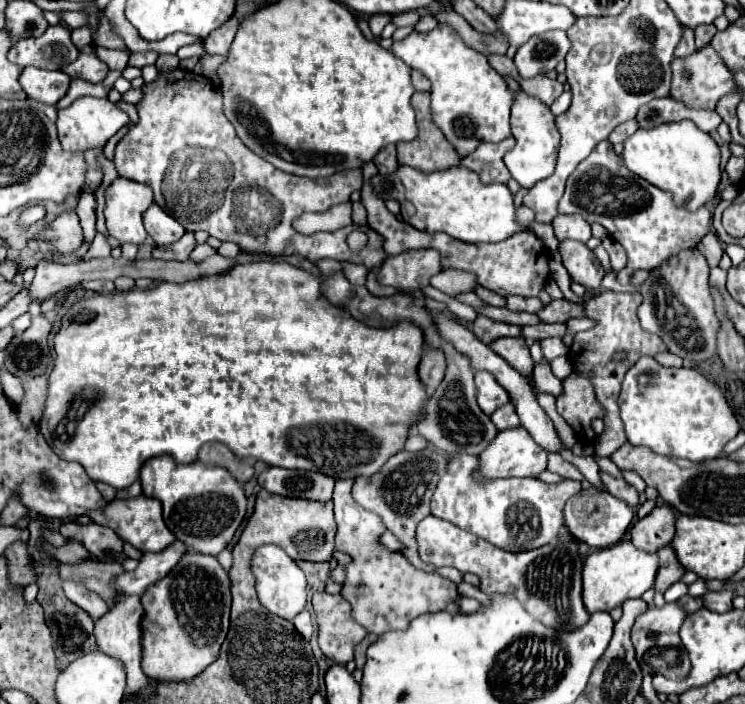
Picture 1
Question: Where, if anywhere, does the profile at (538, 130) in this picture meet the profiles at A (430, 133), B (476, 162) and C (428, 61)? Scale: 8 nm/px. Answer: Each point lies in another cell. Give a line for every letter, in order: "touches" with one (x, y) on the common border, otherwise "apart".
A: apart
B: touches (504, 156)
C: touches (509, 115)

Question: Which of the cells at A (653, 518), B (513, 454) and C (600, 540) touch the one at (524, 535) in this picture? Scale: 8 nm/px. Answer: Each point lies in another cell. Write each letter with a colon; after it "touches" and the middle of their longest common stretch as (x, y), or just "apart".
A: apart
B: touches (499, 477)
C: touches (565, 505)

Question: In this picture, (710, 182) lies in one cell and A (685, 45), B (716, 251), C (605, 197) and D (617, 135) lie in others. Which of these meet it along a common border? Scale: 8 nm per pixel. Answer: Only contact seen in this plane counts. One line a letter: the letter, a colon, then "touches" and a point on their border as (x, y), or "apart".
A: apart
B: apart
C: touches (659, 187)
D: touches (630, 135)

